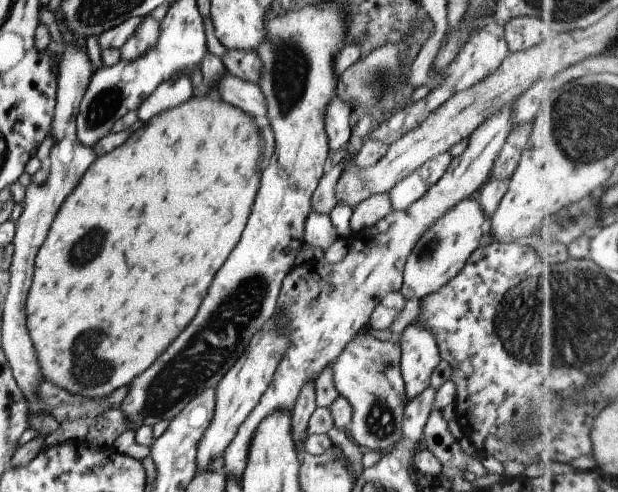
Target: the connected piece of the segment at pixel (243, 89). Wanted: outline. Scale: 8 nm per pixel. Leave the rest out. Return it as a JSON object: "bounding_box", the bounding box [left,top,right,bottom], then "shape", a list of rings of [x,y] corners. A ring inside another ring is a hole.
{"bounding_box":[215,73,267,117],"shape":[[[225,73],[225,77],[217,83],[215,89],[221,93],[223,101],[231,103],[233,107],[239,107],[247,115],[251,117],[267,115],[267,101],[257,84],[243,81],[231,73]]]}

